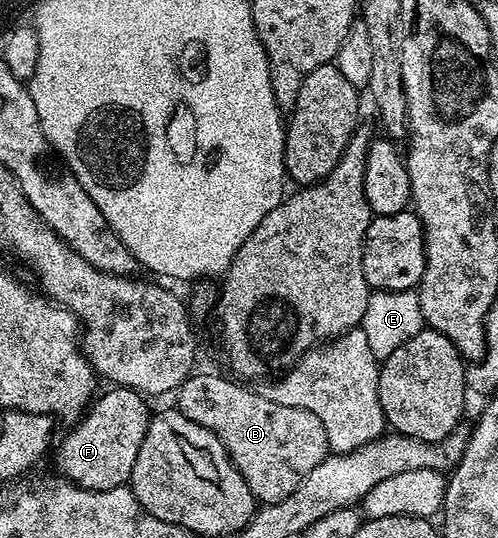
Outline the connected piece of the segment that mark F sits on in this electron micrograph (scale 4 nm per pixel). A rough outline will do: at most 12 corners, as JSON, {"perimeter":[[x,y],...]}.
{"perimeter":[[115,386],[70,427],[55,466],[82,490],[131,481],[148,399]]}

